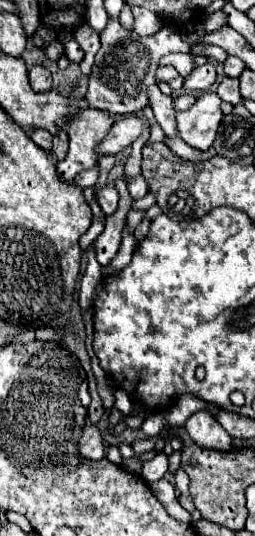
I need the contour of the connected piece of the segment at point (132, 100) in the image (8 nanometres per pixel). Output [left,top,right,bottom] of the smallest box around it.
[87,19,189,115]

